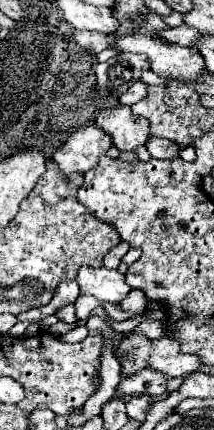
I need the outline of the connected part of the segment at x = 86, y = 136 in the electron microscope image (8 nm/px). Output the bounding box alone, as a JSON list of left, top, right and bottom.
[52,126,112,174]

